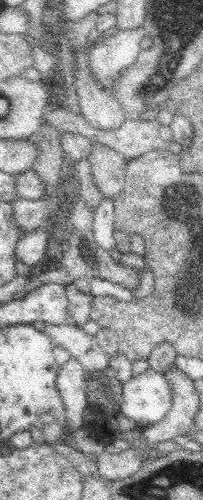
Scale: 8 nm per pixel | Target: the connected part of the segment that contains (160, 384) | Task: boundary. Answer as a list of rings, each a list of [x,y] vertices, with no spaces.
[[[150,366],[123,384],[122,391],[123,415],[145,427],[163,419],[173,405],[173,390],[169,380]]]

